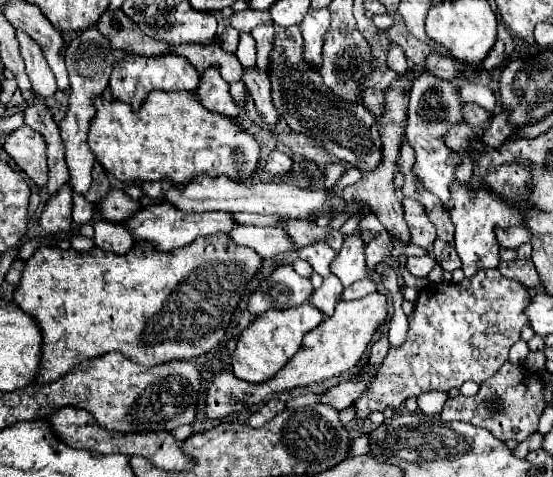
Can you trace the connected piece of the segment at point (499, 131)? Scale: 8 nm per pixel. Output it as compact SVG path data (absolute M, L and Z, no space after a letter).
M499 111L497 115L493 115L493 119L489 121L489 127L483 131L483 141L489 145L489 147L501 147L503 141L513 133L511 125L507 125L507 113Z

